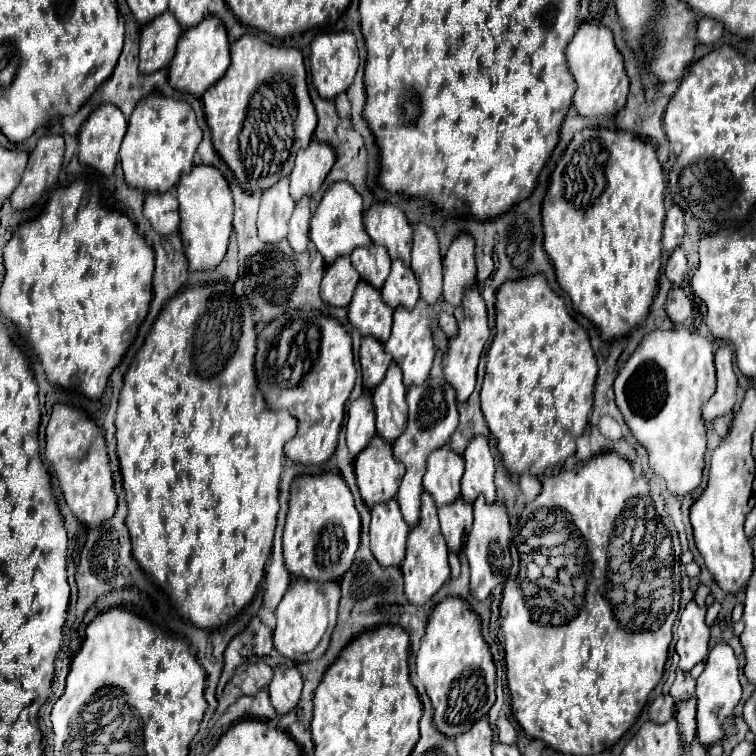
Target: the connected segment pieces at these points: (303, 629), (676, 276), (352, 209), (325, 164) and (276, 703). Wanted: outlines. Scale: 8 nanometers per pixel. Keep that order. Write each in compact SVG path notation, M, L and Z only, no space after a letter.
M302 578L294 580L276 608L276 630L272 634L274 648L282 656L294 660L296 664L320 658L326 652L332 630L336 626L338 602L340 602L338 582L320 584L320 582L310 582Z
M676 248L666 264L666 270L664 270L664 276L668 278L668 282L674 286L674 288L680 288L684 282L686 282L686 276L688 276L688 270L686 270L686 256L684 256L684 250L682 248Z
M338 182L338 184L332 184L324 192L324 196L322 196L316 212L312 214L312 220L310 220L310 240L314 242L314 246L318 248L322 258L326 260L326 264L330 264L330 260L334 260L338 256L350 254L352 248L372 244L370 236L366 236L366 228L362 224L362 210L364 210L362 198L352 188L352 184Z
M312 140L308 148L302 148L296 156L294 170L290 174L290 194L294 196L294 200L316 194L332 166L334 148L330 148L330 144Z
M296 664L278 666L268 686L268 692L270 692L270 702L278 714L290 712L298 704L302 692L302 676Z

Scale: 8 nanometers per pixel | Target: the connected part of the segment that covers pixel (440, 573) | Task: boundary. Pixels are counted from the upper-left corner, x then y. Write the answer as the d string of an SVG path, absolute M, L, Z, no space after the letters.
M422 492L420 522L408 534L406 556L404 556L404 562L400 564L400 568L404 574L404 594L406 594L408 602L416 604L416 606L422 606L450 578L448 546L440 532L440 524L438 524L438 516L436 516L436 502L428 492Z

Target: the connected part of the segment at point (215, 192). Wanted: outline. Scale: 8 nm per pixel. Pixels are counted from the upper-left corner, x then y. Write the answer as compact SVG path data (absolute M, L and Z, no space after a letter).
M196 164L178 182L178 212L180 212L180 236L190 270L216 268L228 248L228 238L232 232L232 192L224 174L208 164Z

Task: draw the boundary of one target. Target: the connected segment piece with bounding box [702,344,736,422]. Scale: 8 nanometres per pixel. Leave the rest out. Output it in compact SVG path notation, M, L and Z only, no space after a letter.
M720 346L714 356L716 362L716 376L718 376L718 386L712 398L704 404L702 416L704 420L714 420L726 412L730 412L736 404L736 376L732 370L732 348L730 346Z

